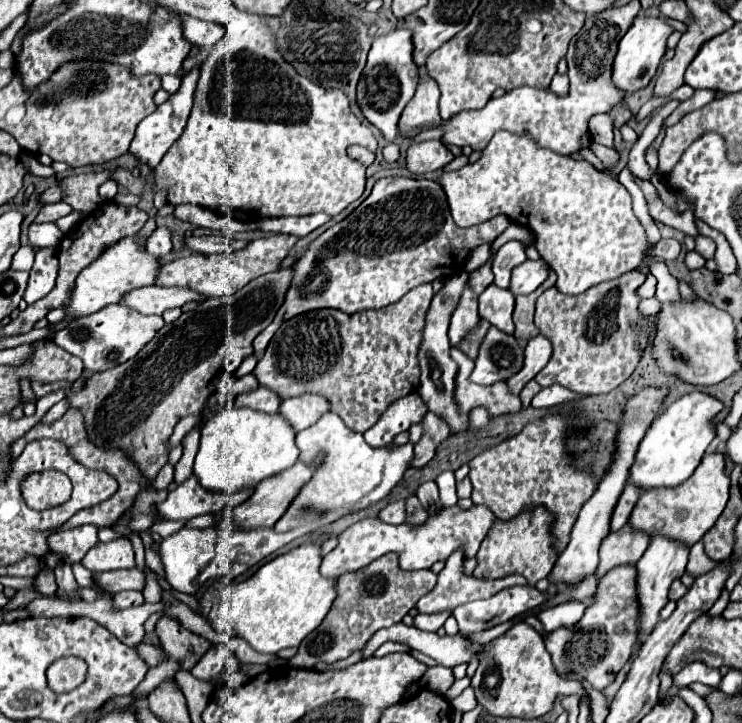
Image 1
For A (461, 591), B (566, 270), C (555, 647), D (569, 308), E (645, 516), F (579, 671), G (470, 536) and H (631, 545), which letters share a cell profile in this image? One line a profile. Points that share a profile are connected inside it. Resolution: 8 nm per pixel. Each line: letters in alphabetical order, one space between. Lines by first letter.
A
B
C F
D
E
G
H

